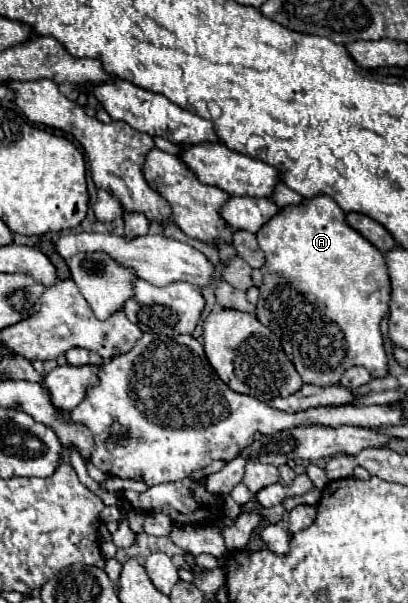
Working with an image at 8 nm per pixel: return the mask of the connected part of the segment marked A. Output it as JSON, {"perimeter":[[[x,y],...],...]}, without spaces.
{"perimeter":[[[316,195],[310,199],[302,199],[302,203],[298,203],[298,205],[282,207],[268,223],[264,223],[260,227],[260,231],[256,233],[256,239],[266,257],[266,265],[260,269],[264,279],[262,279],[262,285],[258,287],[260,297],[258,297],[258,305],[256,305],[256,317],[262,325],[272,329],[280,339],[288,341],[296,353],[300,353],[302,363],[294,363],[294,365],[296,365],[296,371],[300,373],[300,377],[304,379],[304,383],[312,383],[312,385],[320,385],[320,387],[336,385],[340,381],[342,373],[354,365],[362,365],[368,371],[376,371],[378,377],[384,377],[386,375],[386,353],[384,353],[384,341],[380,335],[380,321],[382,321],[384,313],[388,311],[388,299],[390,299],[390,279],[388,279],[388,271],[384,265],[384,255],[372,243],[368,243],[360,233],[356,233],[352,227],[346,225],[344,211],[336,205],[336,201],[328,195]]]}

